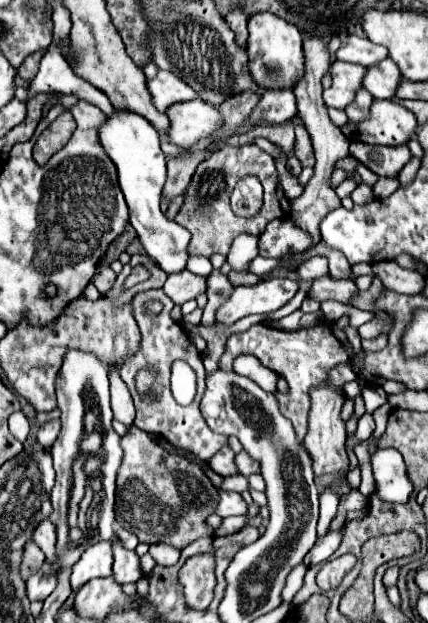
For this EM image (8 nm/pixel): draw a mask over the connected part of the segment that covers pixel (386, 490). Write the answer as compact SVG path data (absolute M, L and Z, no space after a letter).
M384 448L372 454L372 476L376 484L374 496L384 502L408 502L412 484L406 478L406 466L398 450Z

